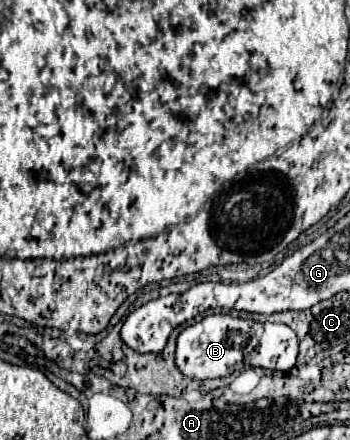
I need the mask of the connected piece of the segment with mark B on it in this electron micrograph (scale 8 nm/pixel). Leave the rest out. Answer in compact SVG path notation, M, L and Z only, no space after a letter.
M215 314L205 316L201 322L193 326L187 326L177 336L175 364L181 370L181 374L193 380L223 378L247 366L289 372L295 366L297 352L299 352L297 336L285 324L255 322L249 318L235 318L229 314Z

